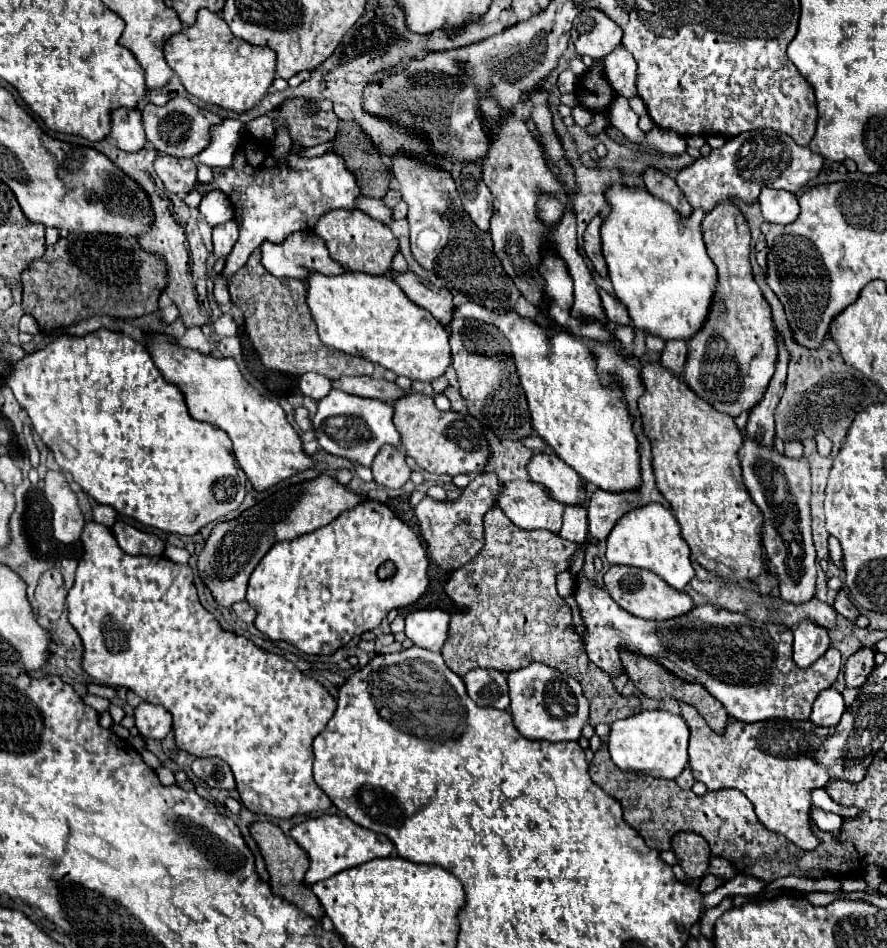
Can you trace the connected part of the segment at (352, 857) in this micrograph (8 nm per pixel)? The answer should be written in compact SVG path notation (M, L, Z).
M322 814L316 818L308 818L300 824L296 824L290 832L290 836L304 848L304 852L310 858L310 868L306 874L306 884L320 882L322 878L330 878L346 868L364 864L372 858L386 858L394 852L394 844L384 834L376 834L372 830L366 830L358 824L354 824L344 814Z

